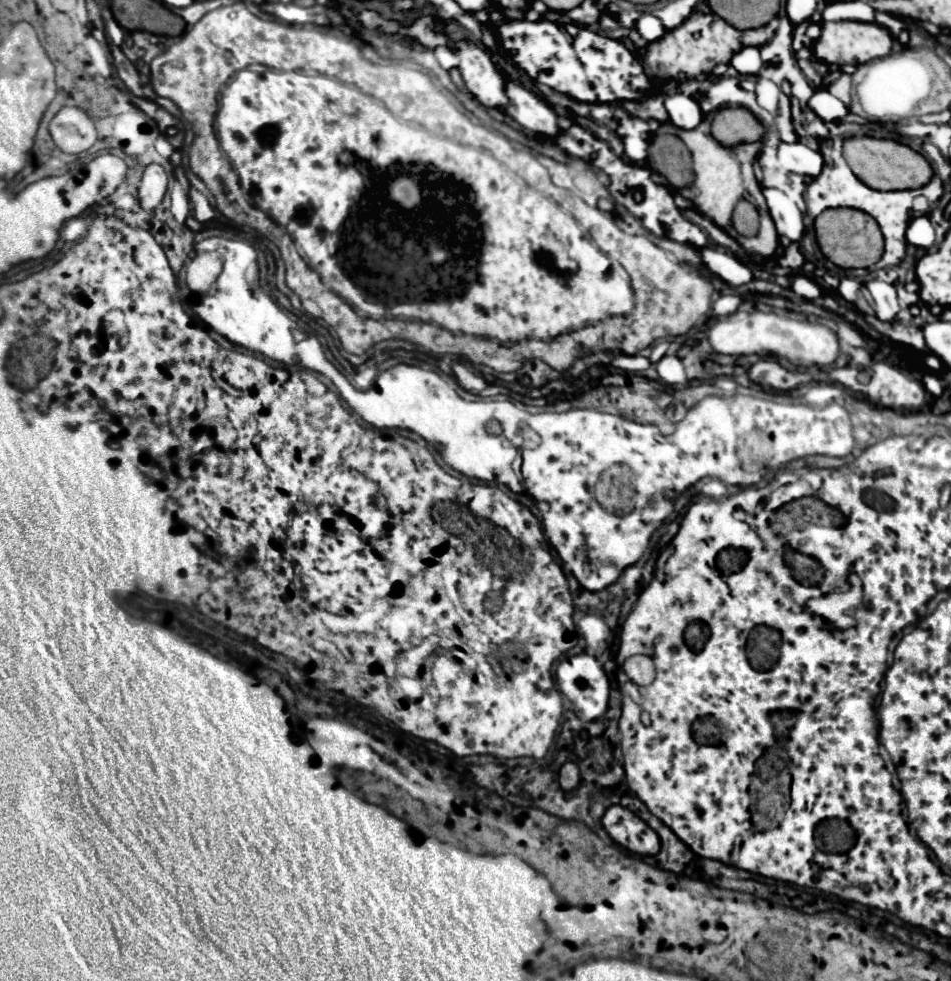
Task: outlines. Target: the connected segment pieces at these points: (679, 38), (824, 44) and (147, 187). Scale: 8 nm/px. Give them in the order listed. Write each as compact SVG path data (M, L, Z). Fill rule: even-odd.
M709 9L695 11L683 25L667 31L661 39L647 45L647 51L643 55L645 69L649 77L655 79L673 79L679 81L679 77L699 77L701 73L711 73L719 63L729 63L731 57L741 51L743 47L761 47L775 35L777 21L767 23L765 27L749 29L749 31L737 31L731 23L725 23L719 15L713 15Z
M831 21L821 25L821 35L813 43L813 53L817 59L825 63L853 63L853 65L863 65L869 59L883 57L891 51L891 33L887 27L877 25L877 23L863 23L863 21Z
M157 163L147 165L143 171L143 179L139 183L139 203L143 209L155 209L167 191L167 175L165 169Z

